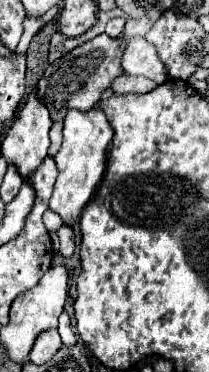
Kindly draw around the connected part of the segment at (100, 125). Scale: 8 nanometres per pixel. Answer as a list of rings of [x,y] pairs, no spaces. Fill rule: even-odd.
[[[69,110],[63,122],[63,144],[61,150],[55,156],[55,164],[59,170],[55,190],[49,202],[49,208],[57,212],[63,218],[63,224],[73,226],[79,218],[91,196],[95,194],[97,184],[101,182],[105,174],[105,162],[107,162],[107,148],[113,140],[113,126],[109,124],[107,116],[101,110],[89,110],[89,112],[79,112],[79,110]]]

